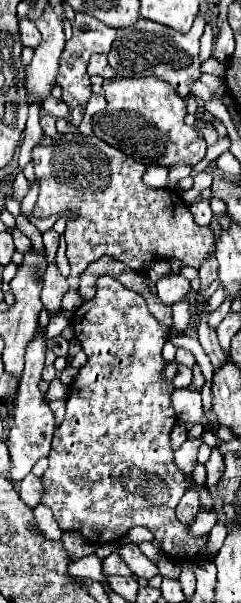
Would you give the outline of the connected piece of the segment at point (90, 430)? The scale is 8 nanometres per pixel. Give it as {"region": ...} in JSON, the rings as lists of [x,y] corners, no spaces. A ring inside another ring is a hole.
{"region":[[[101,276],[97,280],[97,296],[83,302],[73,312],[71,324],[89,360],[79,370],[79,376],[71,386],[65,420],[55,430],[49,452],[49,468],[41,478],[45,484],[41,504],[53,510],[61,530],[75,530],[93,544],[121,540],[131,528],[145,526],[151,532],[159,532],[155,540],[167,556],[181,562],[201,556],[207,548],[207,536],[193,536],[189,526],[177,520],[175,508],[189,488],[197,490],[199,510],[203,512],[213,508],[213,496],[207,486],[199,486],[185,476],[173,458],[171,430],[177,424],[177,414],[171,404],[171,392],[175,386],[163,376],[167,362],[161,356],[163,344],[169,340],[169,328],[149,314],[143,296],[109,276]]]}

